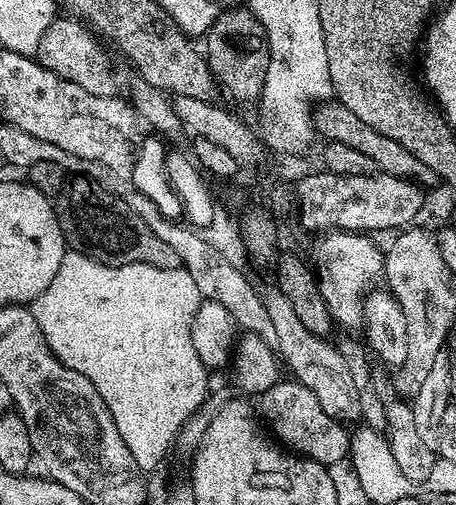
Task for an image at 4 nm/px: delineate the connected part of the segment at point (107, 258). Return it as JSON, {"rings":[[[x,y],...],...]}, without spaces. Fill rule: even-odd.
{"rings":[[[74,175],[66,179],[55,197],[55,211],[59,226],[65,235],[66,245],[72,251],[90,256],[101,264],[181,267],[179,254],[175,254],[175,250],[171,250],[167,242],[161,241],[155,230],[151,230],[151,226],[147,226],[147,222],[143,222],[143,218],[139,218],[139,214],[135,214],[135,210],[131,210],[127,202],[108,192],[97,181],[88,180],[86,176]]]}

